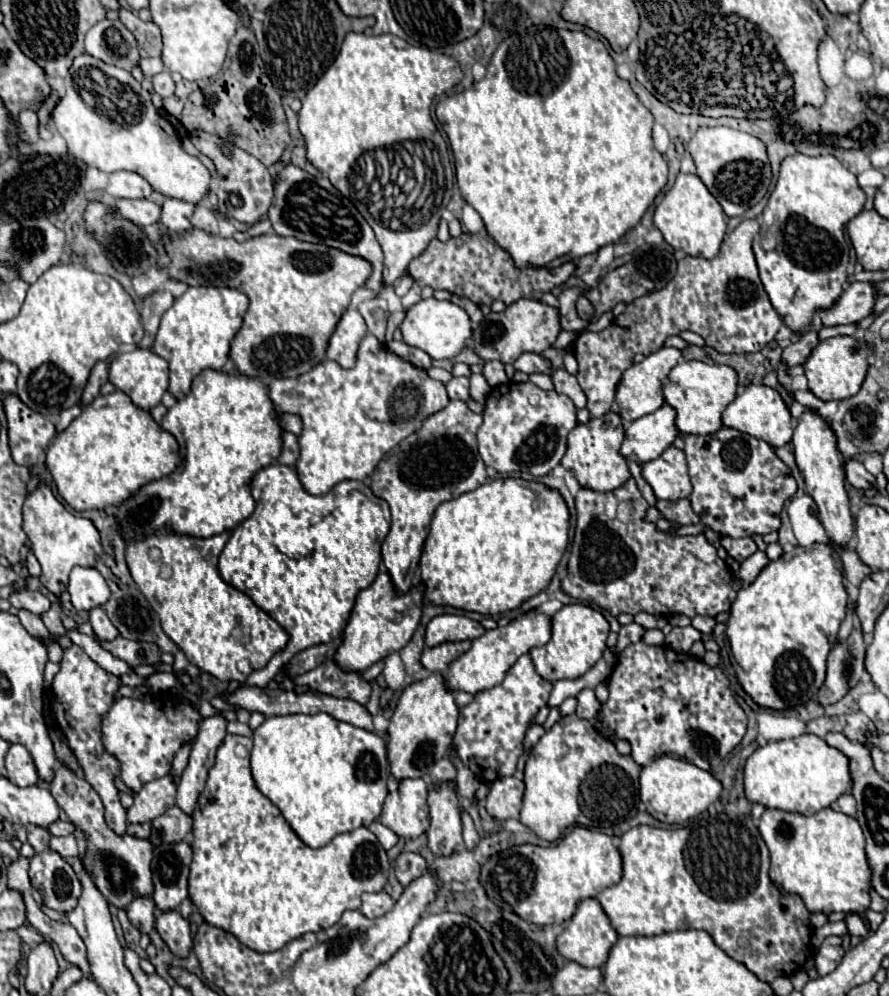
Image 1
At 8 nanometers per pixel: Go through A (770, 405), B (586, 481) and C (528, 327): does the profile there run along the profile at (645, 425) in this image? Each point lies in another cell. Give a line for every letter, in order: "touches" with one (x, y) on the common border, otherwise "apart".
A: apart
B: touches (621, 443)
C: apart

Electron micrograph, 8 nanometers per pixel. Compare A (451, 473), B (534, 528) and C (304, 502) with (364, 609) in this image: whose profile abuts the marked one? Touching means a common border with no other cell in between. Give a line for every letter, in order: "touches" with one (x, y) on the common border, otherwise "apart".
A: touches (393, 585)
B: touches (422, 592)
C: touches (355, 599)

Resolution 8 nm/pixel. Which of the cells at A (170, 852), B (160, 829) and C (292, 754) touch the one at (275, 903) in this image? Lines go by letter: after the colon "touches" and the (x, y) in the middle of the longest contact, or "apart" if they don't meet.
A: touches (189, 868)
B: touches (191, 828)
C: touches (289, 824)

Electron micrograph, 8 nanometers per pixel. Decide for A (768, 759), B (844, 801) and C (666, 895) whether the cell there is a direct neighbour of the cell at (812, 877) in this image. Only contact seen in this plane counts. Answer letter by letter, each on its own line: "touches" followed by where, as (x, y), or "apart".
A: touches (797, 812)
B: touches (841, 812)
C: touches (769, 875)

